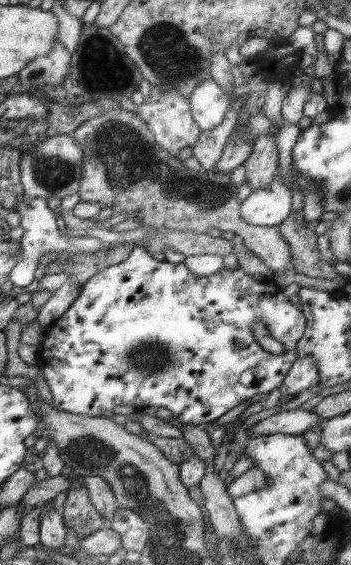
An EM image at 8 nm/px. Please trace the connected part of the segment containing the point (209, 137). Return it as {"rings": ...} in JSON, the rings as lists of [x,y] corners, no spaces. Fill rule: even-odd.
{"rings":[[[237,98],[231,104],[231,108],[226,112],[223,122],[211,130],[201,131],[197,137],[193,149],[193,157],[201,164],[202,170],[211,170],[221,159],[223,150],[230,140],[230,135],[234,132],[234,125],[237,125],[239,111],[243,105],[243,98]]]}

